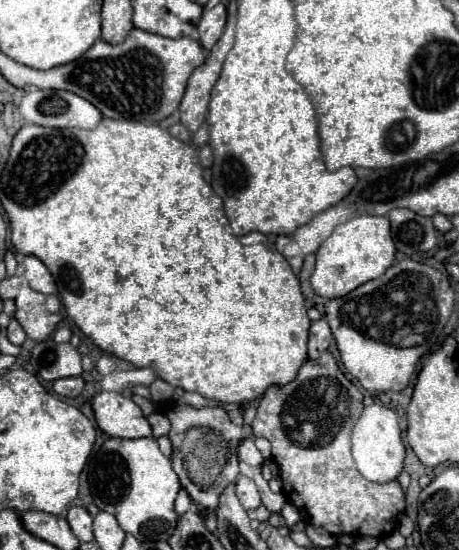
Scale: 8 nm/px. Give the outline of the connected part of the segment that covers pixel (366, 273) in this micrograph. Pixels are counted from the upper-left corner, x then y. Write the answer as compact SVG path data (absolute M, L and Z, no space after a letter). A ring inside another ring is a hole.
M360 215L346 223L340 223L332 235L320 245L316 253L316 269L312 273L312 287L318 295L334 299L344 297L358 285L380 277L390 265L395 263L396 247L390 235L388 217Z

